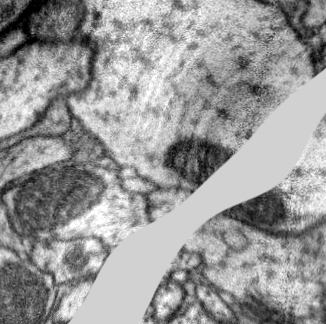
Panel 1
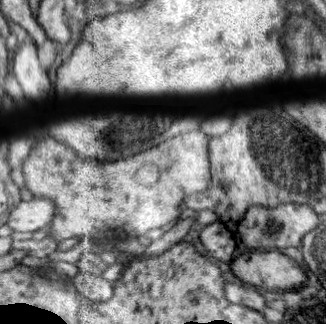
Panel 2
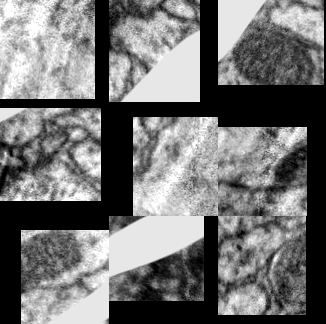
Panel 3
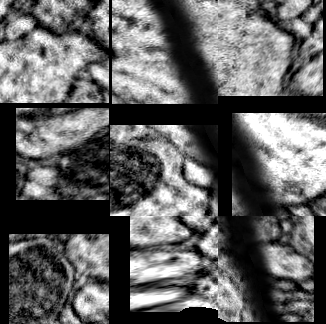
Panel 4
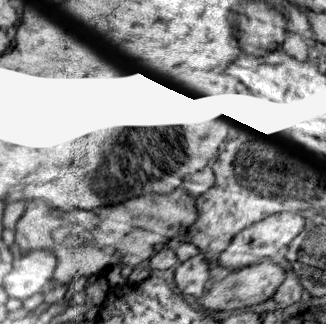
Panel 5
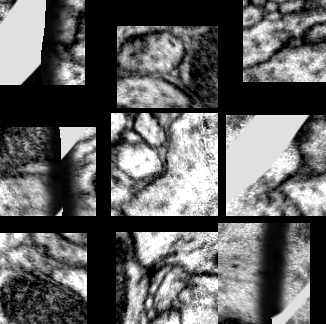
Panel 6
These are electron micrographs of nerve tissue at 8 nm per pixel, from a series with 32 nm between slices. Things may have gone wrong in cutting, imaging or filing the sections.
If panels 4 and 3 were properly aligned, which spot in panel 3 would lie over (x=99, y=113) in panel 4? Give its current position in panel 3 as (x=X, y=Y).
(x=285, y=11)

